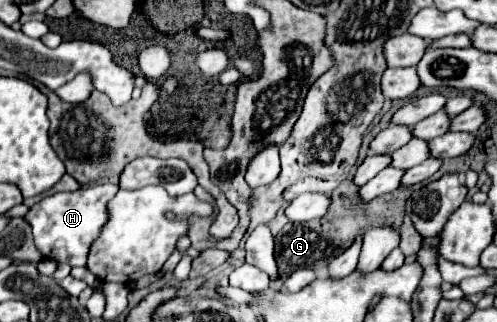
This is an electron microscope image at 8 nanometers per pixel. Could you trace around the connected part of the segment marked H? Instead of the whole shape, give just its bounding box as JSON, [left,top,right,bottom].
[26,183,118,267]

